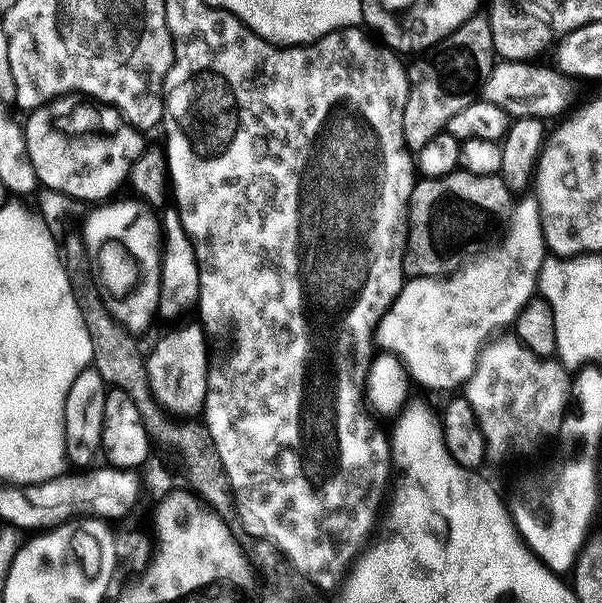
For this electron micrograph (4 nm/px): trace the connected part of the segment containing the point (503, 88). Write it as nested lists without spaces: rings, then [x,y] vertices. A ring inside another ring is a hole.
[[[502,60],[490,71],[485,71],[480,82],[481,101],[496,104],[496,108],[504,108],[504,112],[511,119],[540,118],[549,120],[554,118],[564,109],[574,94],[575,83],[557,69],[546,66],[532,66],[531,61],[512,62]]]

